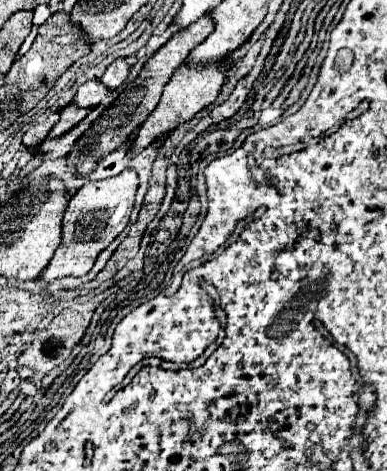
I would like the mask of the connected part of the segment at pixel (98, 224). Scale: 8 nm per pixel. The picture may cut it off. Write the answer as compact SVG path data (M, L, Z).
M124 170L122 174L102 180L86 182L68 202L62 218L62 242L56 248L50 264L42 270L42 282L50 284L66 276L86 276L94 266L98 254L126 228L134 196L138 188L138 176L134 170Z

